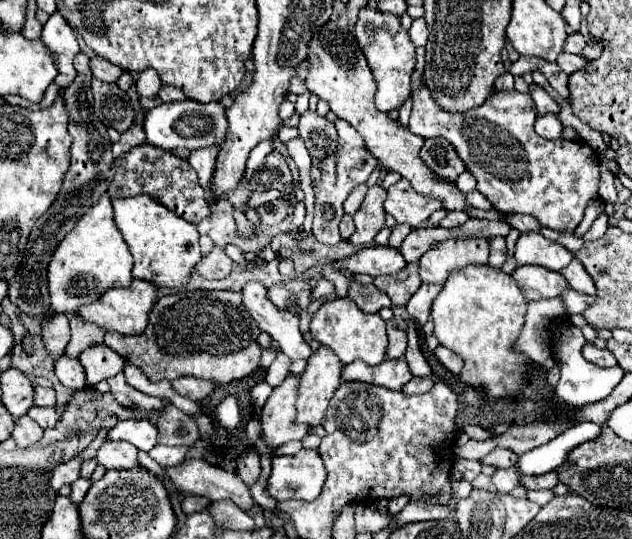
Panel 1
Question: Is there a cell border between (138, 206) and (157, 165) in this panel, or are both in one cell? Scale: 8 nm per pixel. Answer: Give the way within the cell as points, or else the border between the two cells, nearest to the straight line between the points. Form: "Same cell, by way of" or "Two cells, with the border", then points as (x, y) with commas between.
Two cells, with the border (112, 200), (133, 198), (142, 194), (151, 195), (153, 199), (156, 199), (156, 202), (162, 203), (168, 210), (173, 211), (180, 218), (196, 226)

